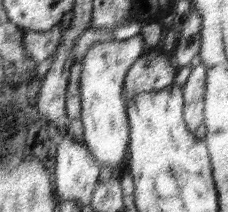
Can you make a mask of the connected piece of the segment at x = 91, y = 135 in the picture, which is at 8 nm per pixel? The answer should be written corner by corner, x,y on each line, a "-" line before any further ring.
140,35
126,40
111,40
95,42
78,59
82,65
80,72
81,120
84,125
84,143
90,154
98,161
101,167
112,167
112,176
119,178
119,173
126,167
129,146
129,122
126,113
123,85
128,68
144,53
144,39

